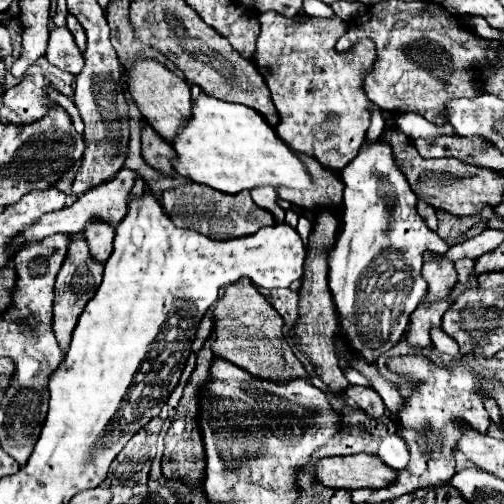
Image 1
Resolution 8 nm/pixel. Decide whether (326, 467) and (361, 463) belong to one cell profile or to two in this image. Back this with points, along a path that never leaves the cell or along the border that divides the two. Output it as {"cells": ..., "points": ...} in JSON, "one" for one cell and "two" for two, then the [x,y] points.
{"cells":"one","points":[[345,472]]}

